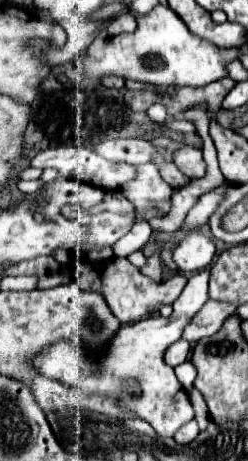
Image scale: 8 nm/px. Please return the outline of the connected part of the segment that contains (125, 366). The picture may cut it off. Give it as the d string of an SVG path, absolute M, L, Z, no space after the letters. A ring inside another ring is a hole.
M209 268L197 272L189 278L185 290L175 300L173 314L169 318L161 318L161 316L151 318L149 316L131 326L121 326L117 336L111 340L105 358L99 364L93 364L91 360L87 360L81 346L73 346L71 342L57 342L43 356L35 358L35 368L43 376L65 382L81 392L105 394L105 396L113 398L121 408L131 410L139 418L149 422L159 436L173 438L175 432L183 424L193 420L193 408L187 398L187 392L179 384L173 368L165 364L163 356L165 356L165 350L173 342L181 340L185 326L195 318L195 314L209 300L207 288L209 288ZM127 378L137 378L141 382L141 388L143 388L141 396L131 396L123 388L123 380L127 380Z

